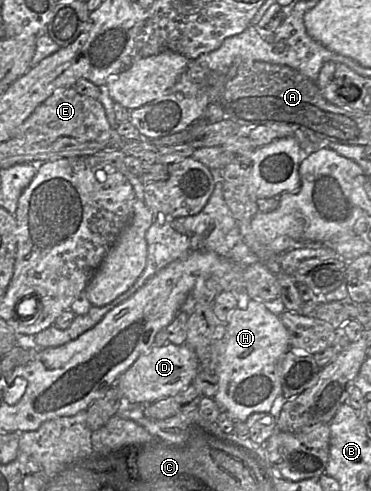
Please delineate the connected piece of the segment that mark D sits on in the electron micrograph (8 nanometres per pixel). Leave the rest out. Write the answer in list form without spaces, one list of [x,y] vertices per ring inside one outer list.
[[[166,343],[161,347],[151,346],[117,379],[115,385],[127,403],[152,403],[177,394],[193,382],[199,371],[199,359],[186,343]]]

